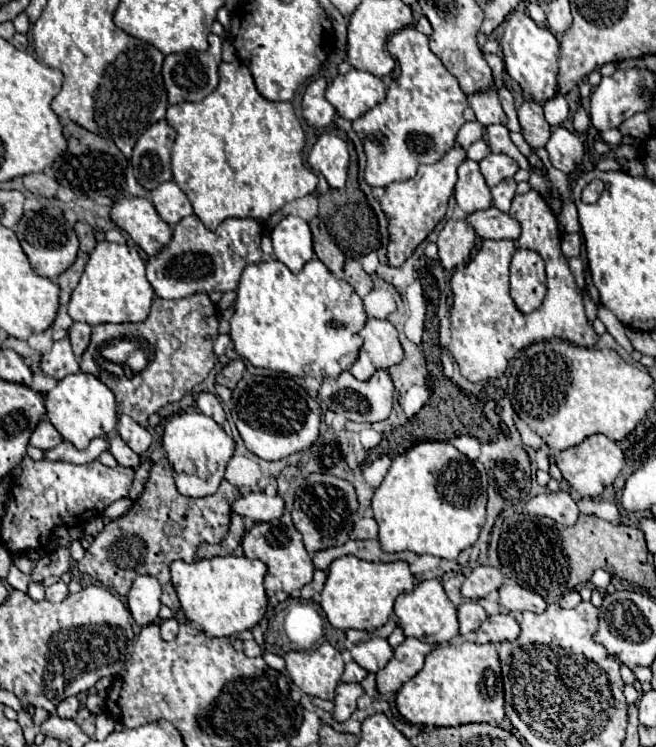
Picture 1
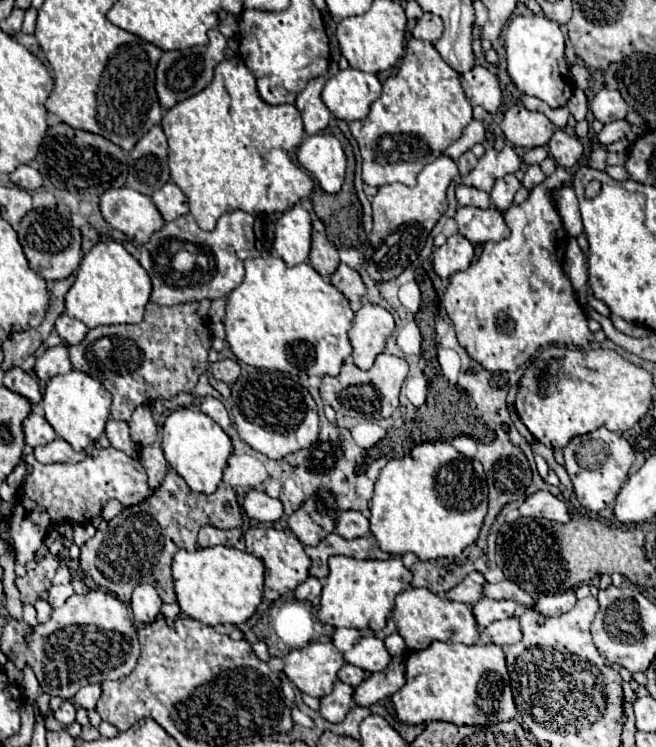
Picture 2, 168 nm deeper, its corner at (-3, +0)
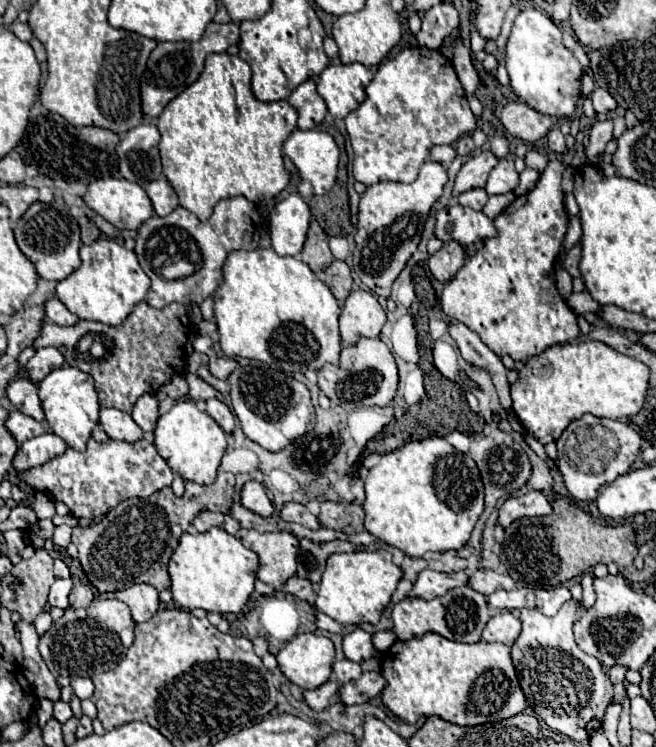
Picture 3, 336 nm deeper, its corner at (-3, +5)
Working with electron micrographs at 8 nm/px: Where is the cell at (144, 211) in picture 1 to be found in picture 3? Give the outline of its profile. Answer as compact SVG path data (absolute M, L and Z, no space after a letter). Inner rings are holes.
M102 178L88 186L84 202L120 230L138 230L154 216L144 188L124 178Z

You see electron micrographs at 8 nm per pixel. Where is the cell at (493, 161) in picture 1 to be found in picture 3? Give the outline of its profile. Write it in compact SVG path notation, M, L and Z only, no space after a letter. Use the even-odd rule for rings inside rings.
M484 150L476 156L472 156L458 172L456 184L454 184L454 198L466 190L482 188L486 184L486 178L490 170L500 162L500 158L492 150Z

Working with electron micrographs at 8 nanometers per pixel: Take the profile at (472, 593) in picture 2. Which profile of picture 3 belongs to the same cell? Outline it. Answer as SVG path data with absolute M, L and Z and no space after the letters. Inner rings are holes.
M424 570L420 572L418 580L414 582L414 588L410 590L408 596L418 596L418 598L436 598L444 596L446 592L466 586L468 584L468 574L466 572L454 572L454 574L442 574L442 572L432 572Z

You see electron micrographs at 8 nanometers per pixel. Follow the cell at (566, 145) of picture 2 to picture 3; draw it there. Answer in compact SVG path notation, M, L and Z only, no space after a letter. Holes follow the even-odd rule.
M552 128L552 130L548 132L548 146L550 146L550 150L554 150L556 154L566 152L566 140L564 140L564 134L562 134L558 128Z

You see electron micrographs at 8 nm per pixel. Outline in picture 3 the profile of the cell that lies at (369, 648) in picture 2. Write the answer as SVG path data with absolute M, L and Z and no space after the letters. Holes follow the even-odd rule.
M356 628L354 632L344 636L344 656L358 664L370 658L380 658L372 644L372 634L364 632L362 628Z

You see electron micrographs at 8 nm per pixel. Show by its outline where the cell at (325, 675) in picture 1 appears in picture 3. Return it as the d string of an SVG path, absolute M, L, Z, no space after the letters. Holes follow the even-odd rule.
M298 634L276 656L284 676L304 690L314 690L330 680L334 644L322 634Z

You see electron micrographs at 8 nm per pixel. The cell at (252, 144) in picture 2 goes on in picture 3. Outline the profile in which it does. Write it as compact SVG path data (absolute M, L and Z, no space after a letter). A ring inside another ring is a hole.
M226 52L210 54L206 56L206 68L200 78L182 94L178 94L158 118L158 130L162 134L158 148L162 156L164 174L176 190L180 206L196 214L202 222L210 218L212 208L218 200L232 196L244 196L250 202L272 200L290 184L292 178L282 160L282 144L296 128L298 112L288 100L260 102L252 94L250 78L252 70L242 58L230 56Z

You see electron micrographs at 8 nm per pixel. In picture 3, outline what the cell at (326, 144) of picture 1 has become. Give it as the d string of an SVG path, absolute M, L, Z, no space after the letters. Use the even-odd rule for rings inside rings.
M294 130L290 134L290 138L284 142L282 152L296 164L298 172L300 172L300 184L298 190L304 198L310 198L314 194L326 194L334 182L336 182L336 174L338 174L338 160L340 160L340 150L334 142L334 138L322 130Z

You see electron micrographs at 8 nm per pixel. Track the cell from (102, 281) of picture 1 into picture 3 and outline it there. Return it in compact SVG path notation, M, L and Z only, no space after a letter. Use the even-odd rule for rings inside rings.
M100 238L88 246L82 246L80 258L82 266L58 282L56 296L72 314L82 320L96 320L108 326L122 324L134 306L144 300L150 288L150 278L140 268L136 254L110 238Z

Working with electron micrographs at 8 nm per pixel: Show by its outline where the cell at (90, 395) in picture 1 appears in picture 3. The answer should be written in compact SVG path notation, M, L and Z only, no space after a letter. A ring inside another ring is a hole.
M62 366L50 372L38 384L38 396L42 400L42 408L46 414L46 422L54 434L58 434L70 448L84 450L88 438L92 436L94 426L98 424L100 400L94 378L74 366Z

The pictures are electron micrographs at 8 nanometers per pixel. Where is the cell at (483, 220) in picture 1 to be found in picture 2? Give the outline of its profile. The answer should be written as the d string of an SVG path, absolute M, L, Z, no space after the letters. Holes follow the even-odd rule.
M460 207L454 215L458 223L458 233L466 237L472 245L484 245L488 241L502 241L510 235L502 213L496 207Z

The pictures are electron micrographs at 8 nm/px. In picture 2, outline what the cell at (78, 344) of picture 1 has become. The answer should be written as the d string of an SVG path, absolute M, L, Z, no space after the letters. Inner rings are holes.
M62 313L62 315L56 319L54 329L56 329L56 333L58 333L66 343L70 343L70 345L80 343L80 341L84 339L86 331L88 331L88 327L86 327L82 321L72 319L72 317L68 317L66 313Z

